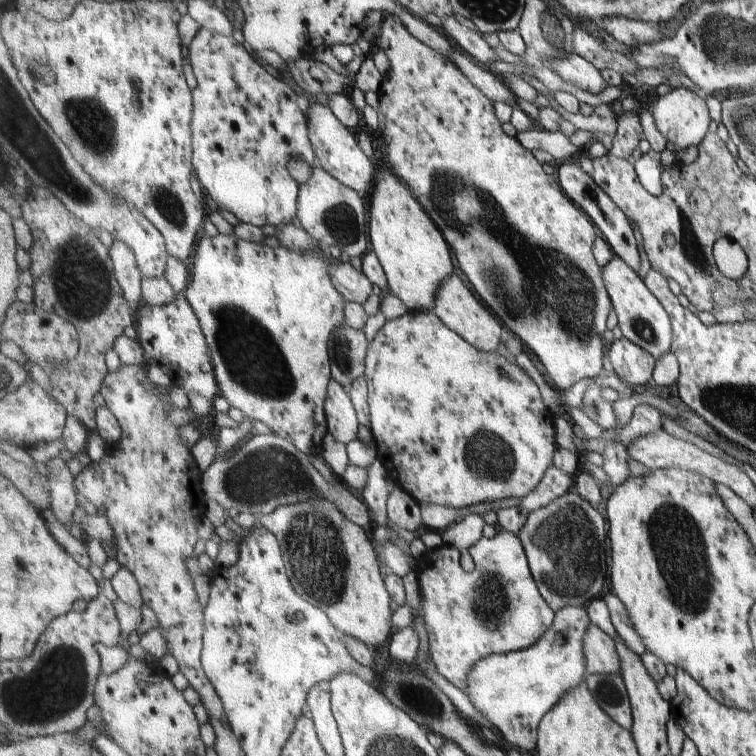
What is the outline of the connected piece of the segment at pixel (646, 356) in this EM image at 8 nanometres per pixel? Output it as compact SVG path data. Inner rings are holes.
M624 336L610 346L609 358L614 372L627 386L647 384L653 378L656 356Z

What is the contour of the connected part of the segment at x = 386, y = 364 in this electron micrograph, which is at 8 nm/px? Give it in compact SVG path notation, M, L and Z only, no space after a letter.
M409 310L401 318L388 320L377 336L371 339L365 377L368 380L370 402L369 428L373 434L377 458L388 469L389 478L411 493L420 504L441 505L461 510L471 504L503 500L509 496L518 496L523 499L532 490L538 488L545 473L554 466L554 456L559 449L555 441L555 414L545 402L537 381L533 380L533 377L510 356L499 351L482 351L473 346L460 334L453 332L453 329L450 329L433 310L429 312Z

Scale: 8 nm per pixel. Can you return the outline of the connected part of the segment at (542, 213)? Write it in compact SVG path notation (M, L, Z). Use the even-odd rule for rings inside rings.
M386 14L381 22L381 27L379 48L387 54L390 68L386 72L387 79L384 80L380 90L379 110L385 117L382 134L392 170L402 181L405 181L405 184L409 185L414 195L421 201L422 206L429 212L429 216L436 221L436 225L442 230L444 237L454 250L458 266L465 272L477 294L492 309L492 312L504 321L508 332L518 336L521 342L525 342L533 350L555 385L559 389L569 390L579 380L597 376L599 374L599 370L596 369L597 364L605 360L603 334L607 330L609 310L613 309L612 300L604 281L604 270L594 255L594 244L596 236L599 234L599 228L591 217L564 192L560 181L557 182L553 175L549 175L543 170L543 166L533 156L533 152L525 148L517 136L511 137L503 132L502 123L495 114L494 102L457 68L449 56L443 55L442 52L431 48L424 41L413 36L401 17ZM504 294L517 294L517 306L503 306L505 304Z

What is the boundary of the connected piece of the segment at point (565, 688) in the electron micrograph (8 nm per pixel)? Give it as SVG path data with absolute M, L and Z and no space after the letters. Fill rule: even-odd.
M569 605L556 611L556 620L540 642L508 653L493 653L476 662L469 676L469 699L474 708L502 732L506 744L533 752L544 716L561 697L588 676L584 636L590 627L588 609Z

